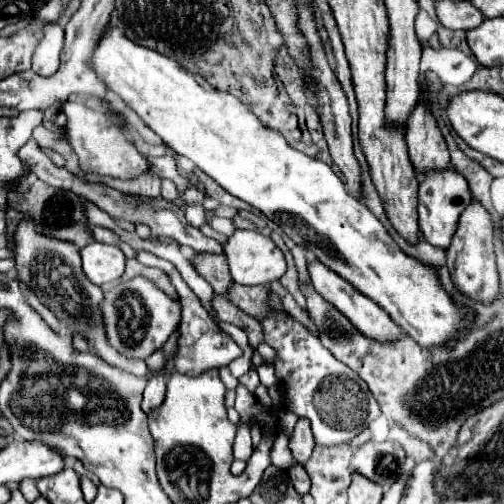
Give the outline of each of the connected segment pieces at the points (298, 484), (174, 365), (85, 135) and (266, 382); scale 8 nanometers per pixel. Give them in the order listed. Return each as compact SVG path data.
M295 464L293 468L289 468L289 478L291 478L291 482L293 482L295 490L297 490L301 496L309 492L309 488L311 488L311 482L309 482L309 476L307 476L307 472L301 468L301 464Z
M137 250L137 260L145 266L155 266L155 268L163 268L169 276L171 276L171 282L175 284L175 290L179 292L181 296L181 306L183 306L183 314L181 314L181 338L179 338L179 348L177 348L177 354L173 356L173 360L165 366L167 372L183 372L183 374L199 374L199 372L205 372L205 370L211 370L211 368L221 368L221 366L227 366L231 364L235 358L239 358L243 354L243 350L235 344L235 340L217 328L217 324L211 320L211 316L207 314L207 310L201 306L199 298L191 292L191 288L185 284L185 280L181 278L181 274L177 272L177 268L163 260L163 258L157 258L155 254L151 252L145 252L145 250Z
M67 102L67 138L79 156L79 166L85 172L107 174L113 178L135 178L147 170L145 158L137 152L137 148L125 140L119 126L115 126L103 112L91 110L81 102Z
M263 364L261 366L255 367L260 382L267 388L278 383L278 378L276 376L275 368L273 364Z

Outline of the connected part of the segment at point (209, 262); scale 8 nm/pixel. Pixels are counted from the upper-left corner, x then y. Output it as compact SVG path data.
M207 254L207 256L195 256L191 262L193 262L195 270L213 286L217 296L229 296L229 290L233 286L233 278L229 272L227 256Z

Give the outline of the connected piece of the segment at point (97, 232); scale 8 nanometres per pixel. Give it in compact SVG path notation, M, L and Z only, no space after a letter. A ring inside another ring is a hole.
M95 226L92 232L93 239L107 244L115 243L115 234L112 230L102 226Z

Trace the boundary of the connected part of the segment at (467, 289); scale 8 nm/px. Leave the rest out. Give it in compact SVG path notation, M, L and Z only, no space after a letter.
M475 198L461 214L457 232L447 250L447 266L451 270L451 278L455 286L469 298L479 302L491 302L497 296L499 276L497 276L495 254L493 254L493 218L489 210Z

